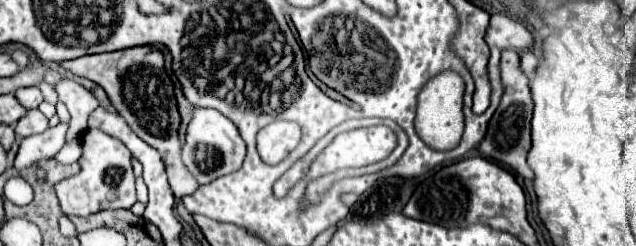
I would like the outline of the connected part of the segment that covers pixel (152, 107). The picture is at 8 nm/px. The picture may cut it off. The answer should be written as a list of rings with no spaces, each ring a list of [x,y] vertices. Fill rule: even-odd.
[[[133,46],[117,52],[81,56],[75,60],[67,60],[61,66],[77,76],[85,76],[97,82],[99,86],[103,86],[111,104],[127,120],[131,130],[149,146],[161,152],[173,194],[193,194],[199,188],[199,182],[195,182],[195,176],[187,170],[187,166],[183,166],[181,160],[181,142],[179,142],[181,114],[177,108],[173,80],[165,68],[165,58],[155,46]],[[119,86],[121,86],[121,98],[119,98]]]

